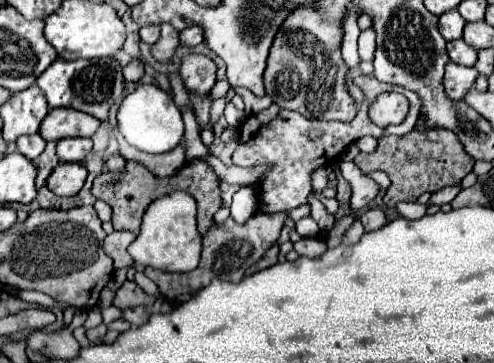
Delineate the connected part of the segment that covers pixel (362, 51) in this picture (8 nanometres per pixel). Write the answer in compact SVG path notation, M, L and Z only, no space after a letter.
M371 28L359 34L359 56L365 62L371 62L375 58L375 34L371 32Z

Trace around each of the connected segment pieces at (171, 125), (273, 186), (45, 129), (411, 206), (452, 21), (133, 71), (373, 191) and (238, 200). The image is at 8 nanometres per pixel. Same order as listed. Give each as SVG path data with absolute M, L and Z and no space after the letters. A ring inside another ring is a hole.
M137 84L121 102L117 110L117 130L129 146L147 154L165 154L173 150L183 138L183 118L173 98L155 84Z
M357 76L355 84L365 92L365 102L361 104L357 116L351 122L323 122L323 120L309 120L305 116L301 116L299 112L293 110L283 110L277 104L271 104L267 110L263 110L257 116L249 116L238 127L239 146L233 154L233 162L237 166L257 166L257 164L275 164L275 168L263 178L261 188L259 188L259 202L261 202L261 210L271 214L271 212L287 212L293 208L299 208L303 204L307 204L307 196L313 192L311 190L311 178L309 174L319 168L319 166L327 166L333 164L337 160L337 156L341 156L341 152L345 150L345 146L349 146L351 142L359 140L361 136L375 136L381 138L385 132L387 134L397 134L397 136L405 136L413 130L417 116L419 116L419 96L409 92L407 88L401 86L391 86L385 82L379 82L377 78L369 78L369 76ZM381 92L401 92L403 96L409 98L409 114L405 118L405 122L401 122L399 126L387 126L387 130L379 128L377 124L371 122L369 118L369 106L377 100L377 96ZM311 130L319 130L321 136L311 140L309 132Z
M55 108L41 122L39 134L49 142L57 142L69 136L85 136L91 138L99 128L99 120L89 116L87 112L77 112L71 108Z
M399 202L397 210L405 218L421 218L423 216L423 204L419 204L419 202Z
M449 10L439 16L439 32L447 42L459 40L463 36L463 28L465 28L465 20L457 10Z
M131 60L125 68L123 68L123 78L125 82L137 82L143 76L143 64L139 60Z
M341 160L339 166L341 166L343 178L349 182L351 190L353 190L349 206L353 212L361 212L379 194L379 184L373 178L361 174L359 168L355 166L355 162L343 162Z
M243 186L239 192L233 194L233 204L231 204L231 218L237 220L237 224L243 224L249 220L259 208L257 196L249 186Z

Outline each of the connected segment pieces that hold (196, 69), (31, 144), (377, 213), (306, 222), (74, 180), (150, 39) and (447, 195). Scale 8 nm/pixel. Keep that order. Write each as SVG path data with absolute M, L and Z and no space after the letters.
M187 54L181 58L179 72L181 72L185 88L201 96L201 94L207 94L211 86L215 84L217 66L205 54Z
M39 134L19 136L15 144L17 144L17 152L21 152L29 160L33 160L35 156L39 156L43 152L43 148L45 148L45 140Z
M375 208L375 210L367 210L363 216L361 216L361 224L365 228L365 232L371 232L371 230L379 230L381 226L385 226L387 218L385 218L385 212L381 208Z
M311 216L299 220L297 226L295 226L295 230L297 230L297 234L301 238L315 238L315 236L319 236L319 226L315 224L315 220Z
M59 162L57 168L47 178L47 188L57 196L75 196L87 178L87 168L83 162Z
M147 24L141 28L141 40L147 44L155 44L159 40L159 32L161 28L157 24Z
M455 184L455 186L447 186L447 188L441 188L441 190L437 190L437 192L431 194L427 206L433 206L433 204L437 204L437 206L441 206L441 204L449 204L449 202L459 194L459 190L461 190L459 184Z

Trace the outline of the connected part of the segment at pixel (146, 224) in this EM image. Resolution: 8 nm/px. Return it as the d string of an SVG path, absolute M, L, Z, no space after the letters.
M175 192L169 196L163 196L145 212L141 232L139 236L131 242L129 254L133 258L133 264L121 270L116 270L111 281L100 293L101 306L112 305L117 288L127 280L126 274L133 266L151 266L157 270L165 272L189 272L199 264L201 256L201 236L197 232L197 222L195 222L195 202L193 196L187 196L183 192Z

